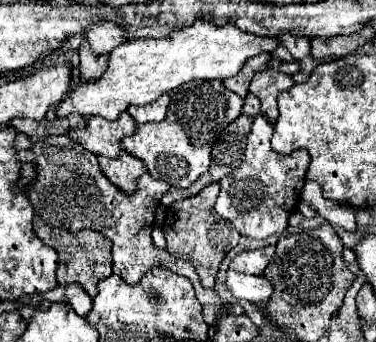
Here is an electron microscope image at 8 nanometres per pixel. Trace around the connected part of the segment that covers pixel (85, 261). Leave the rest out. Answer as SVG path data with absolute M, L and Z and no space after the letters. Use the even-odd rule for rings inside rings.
M38 216L34 218L34 234L48 246L52 246L58 252L58 272L56 272L56 280L60 286L70 286L70 284L78 284L86 290L86 294L90 298L94 298L98 294L98 282L108 278L112 274L112 242L110 238L94 232L94 230L82 230L82 232L66 232L66 230L58 230L58 228L50 228L48 224L44 224Z

